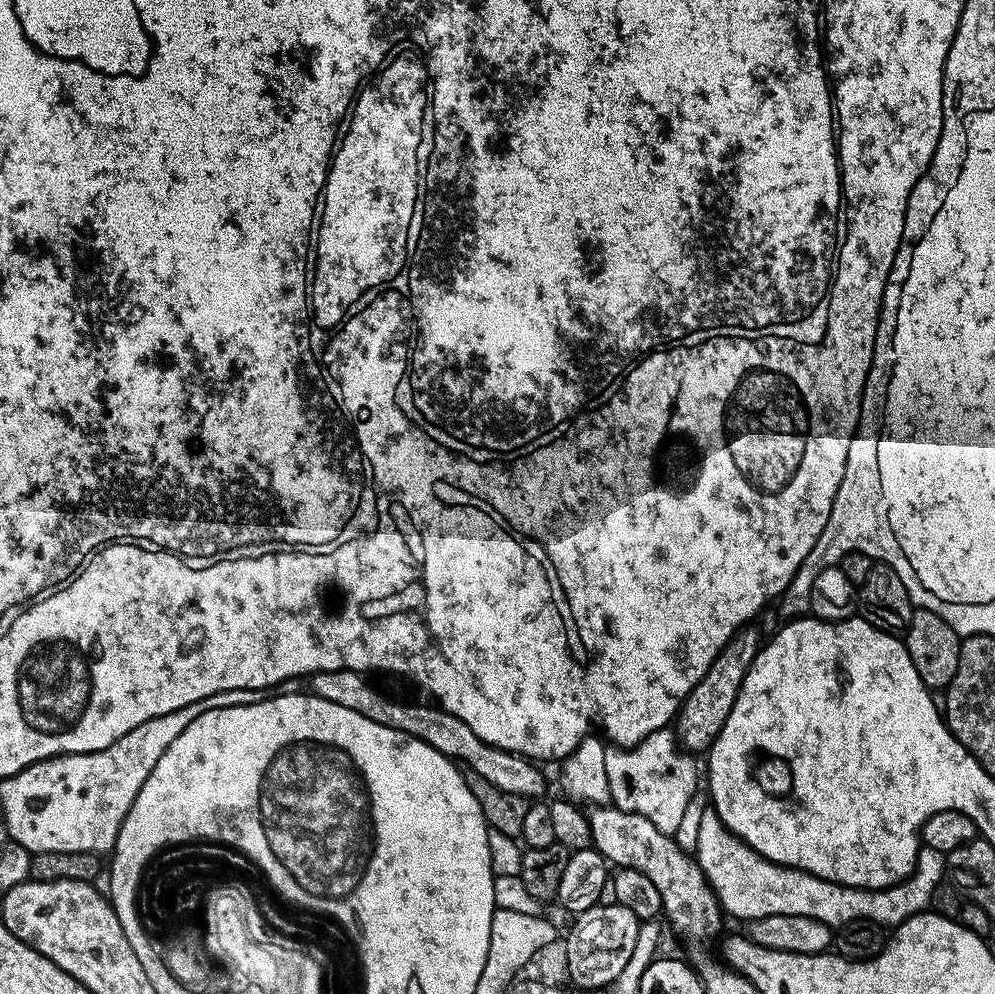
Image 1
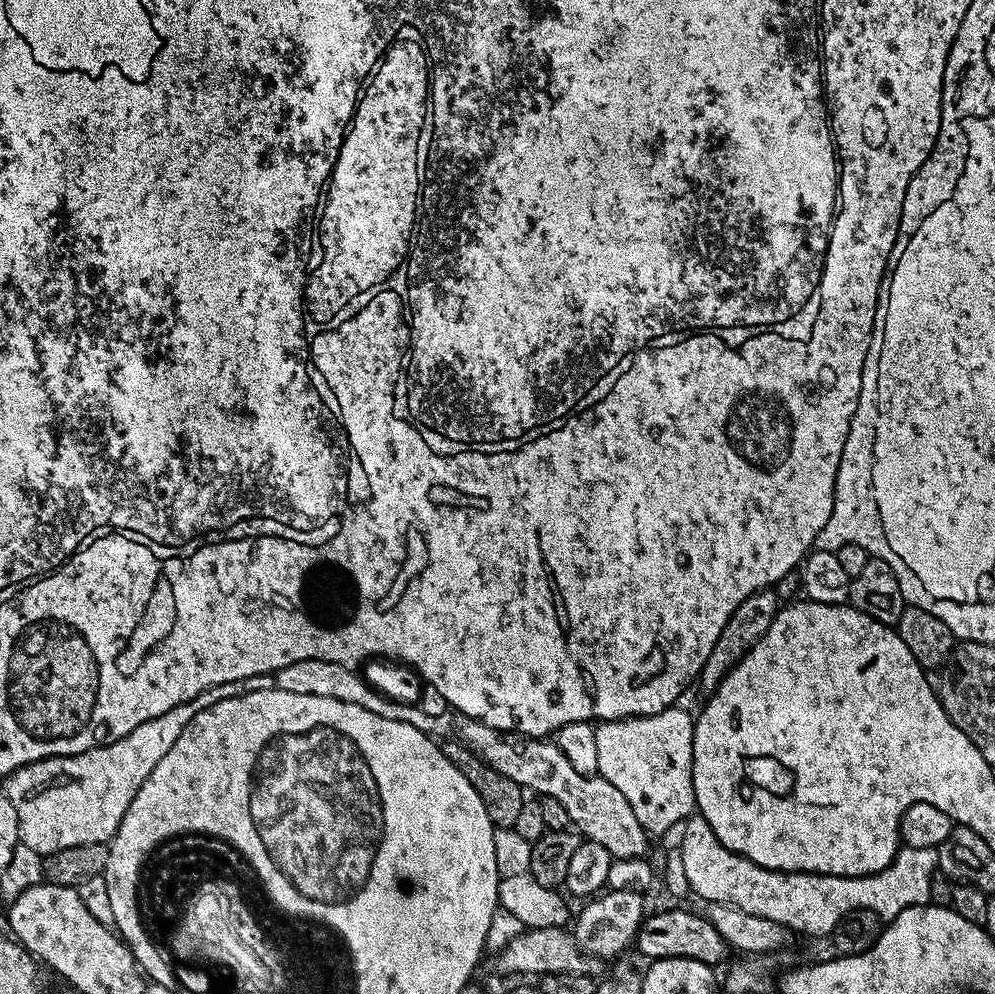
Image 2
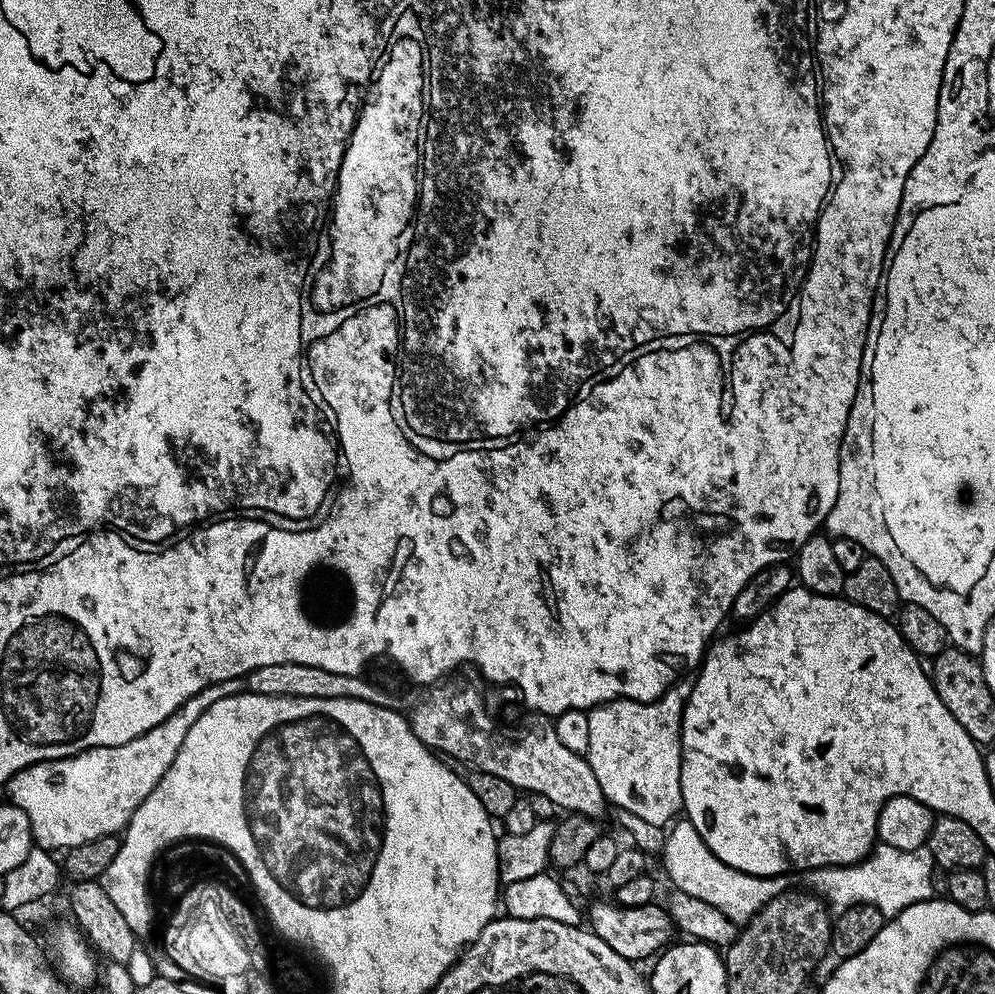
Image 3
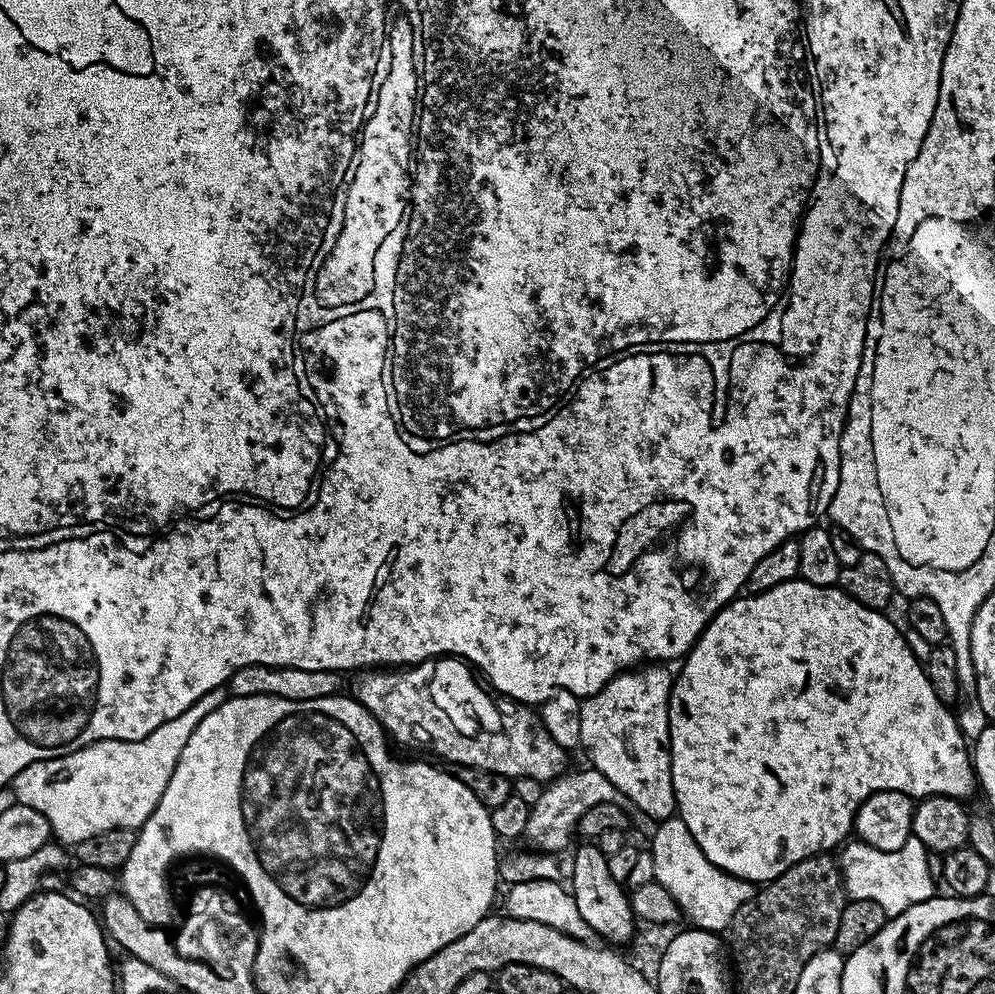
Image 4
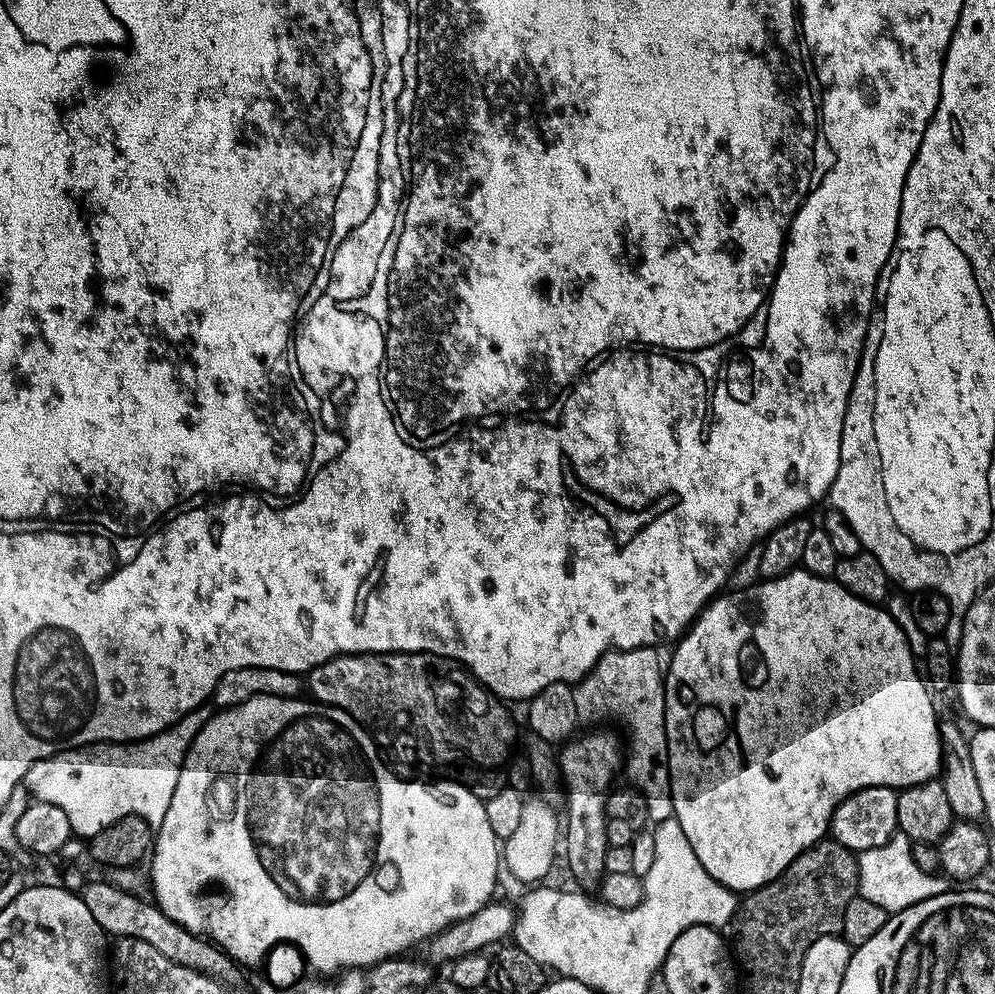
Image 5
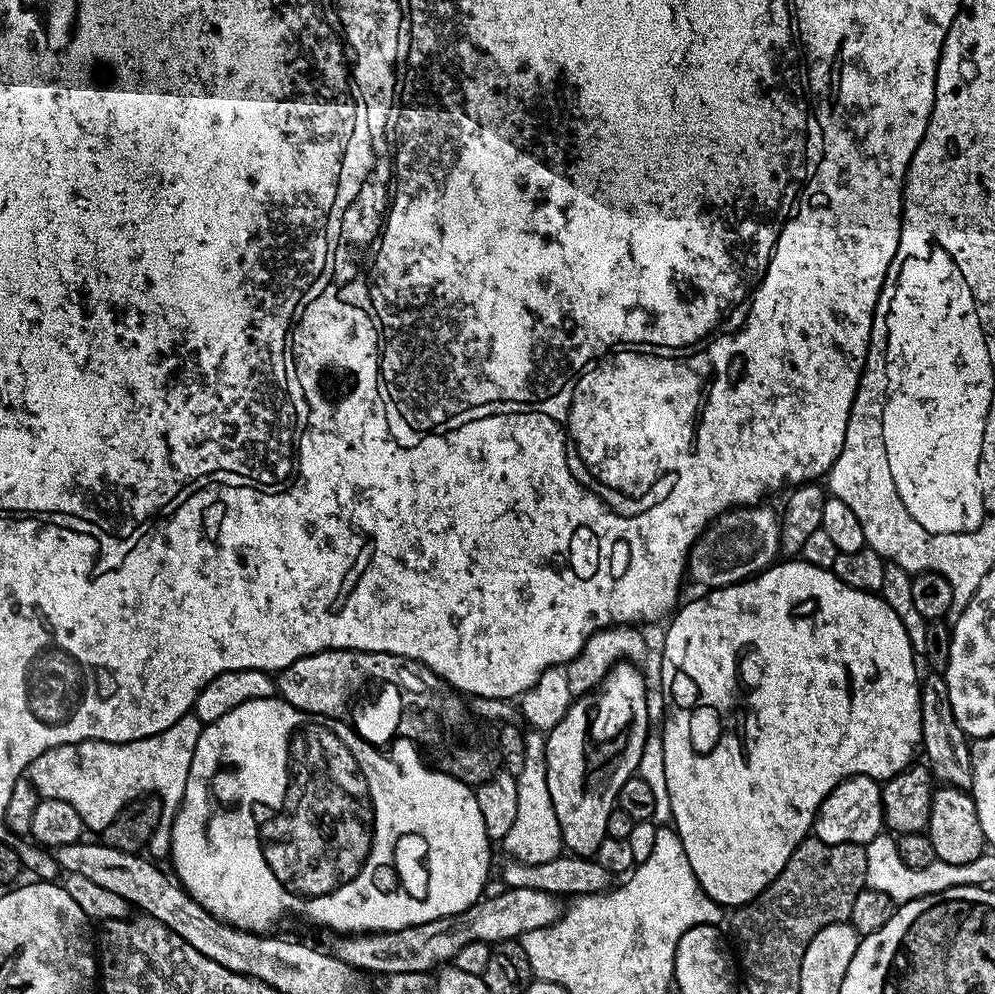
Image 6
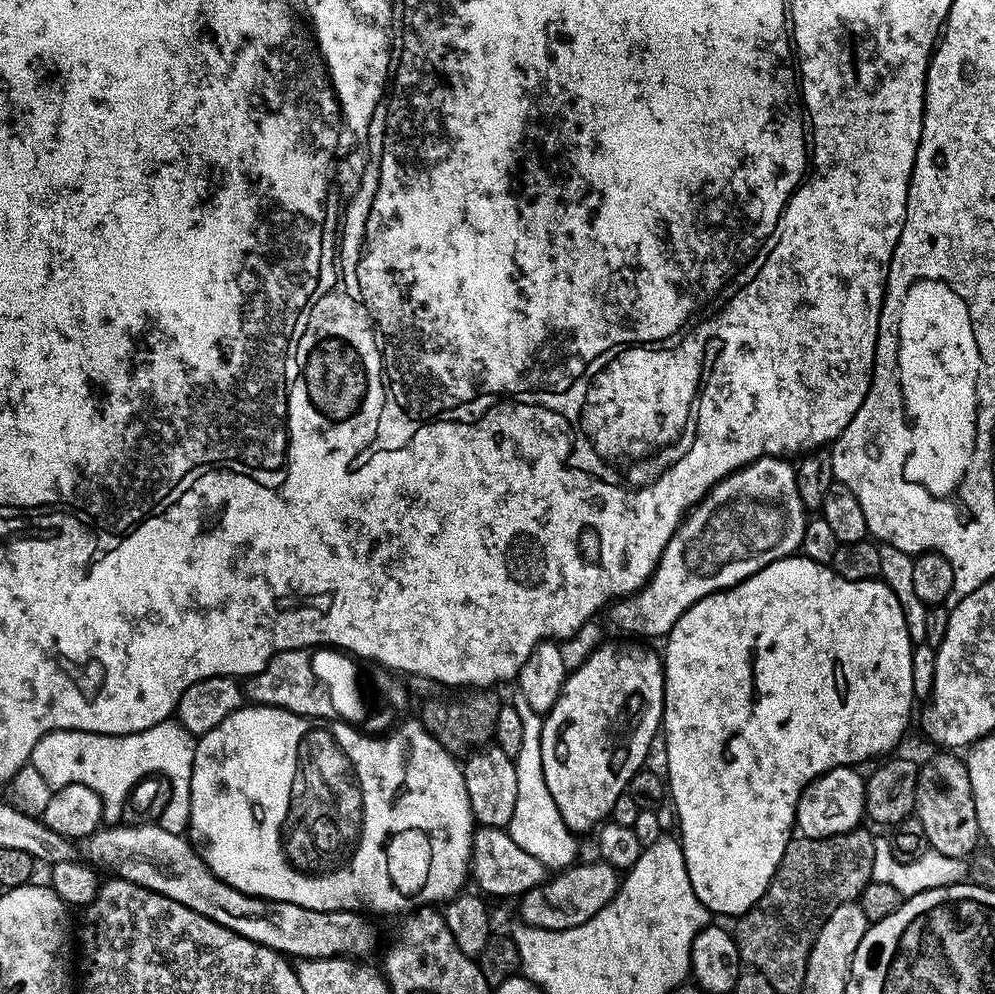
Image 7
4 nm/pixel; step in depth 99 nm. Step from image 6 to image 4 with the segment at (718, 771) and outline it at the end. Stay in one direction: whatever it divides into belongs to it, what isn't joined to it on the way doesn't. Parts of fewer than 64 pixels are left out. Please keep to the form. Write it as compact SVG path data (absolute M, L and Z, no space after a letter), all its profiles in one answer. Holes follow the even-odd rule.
M799 578L783 580L765 592L741 594L730 601L721 612L717 612L704 628L704 633L696 639L696 645L683 657L668 699L676 812L678 819L686 822L686 830L694 834L694 842L698 842L702 854L706 854L714 866L742 880L767 882L806 858L839 849L853 835L856 812L862 802L875 792L894 790L913 798L952 796L963 801L964 796L971 794L972 787L977 787L970 748L964 745L964 736L948 709L951 707L934 694L934 686L930 686L923 663L918 656L916 660L908 645L909 637L904 637L884 615L883 611L862 606L862 602L850 598L839 586L823 588Z

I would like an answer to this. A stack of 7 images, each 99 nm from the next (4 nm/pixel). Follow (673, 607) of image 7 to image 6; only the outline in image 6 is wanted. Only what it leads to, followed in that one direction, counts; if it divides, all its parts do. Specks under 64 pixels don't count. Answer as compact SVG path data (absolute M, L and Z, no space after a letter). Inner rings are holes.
M761 502L755 506L734 508L716 517L704 532L696 539L696 544L688 554L687 575L692 576L700 584L705 584L705 589L725 588L728 584L738 584L763 572L777 559L780 552L780 519L777 509L767 508L767 503Z

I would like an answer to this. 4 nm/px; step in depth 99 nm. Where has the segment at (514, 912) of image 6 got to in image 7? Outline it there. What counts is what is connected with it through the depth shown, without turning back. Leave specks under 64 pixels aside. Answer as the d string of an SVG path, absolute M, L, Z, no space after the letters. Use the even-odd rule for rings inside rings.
M124 822L119 826L101 827L95 834L83 841L82 852L93 865L109 868L109 873L119 879L129 880L151 892L162 894L222 926L231 932L236 932L242 938L253 940L263 948L269 948L280 953L285 958L299 958L300 960L317 960L331 956L347 956L349 958L368 958L376 948L376 928L367 924L365 917L358 912L346 910L310 910L306 906L298 906L294 902L285 900L263 900L261 896L251 896L242 890L234 890L226 882L222 882L204 864L195 847L181 834L170 834L170 830L161 828L156 822ZM603 862L596 864L573 863L571 866L557 871L553 878L534 886L519 897L520 916L530 928L541 928L547 932L570 930L574 926L582 926L594 914L598 914L613 900L620 891L621 873L614 866Z

